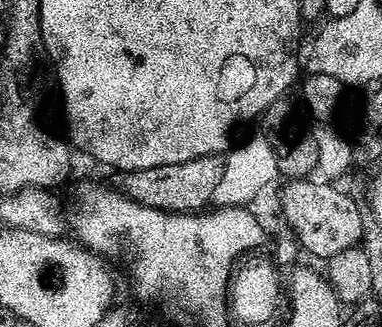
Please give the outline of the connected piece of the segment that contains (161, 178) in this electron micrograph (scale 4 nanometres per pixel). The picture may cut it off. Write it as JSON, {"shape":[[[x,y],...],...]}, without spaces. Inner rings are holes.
{"shape":[[[221,155],[201,156],[188,162],[172,162],[168,166],[145,167],[144,170],[121,173],[118,186],[126,196],[149,208],[160,209],[161,212],[198,214],[211,203],[224,168],[225,159]]]}

